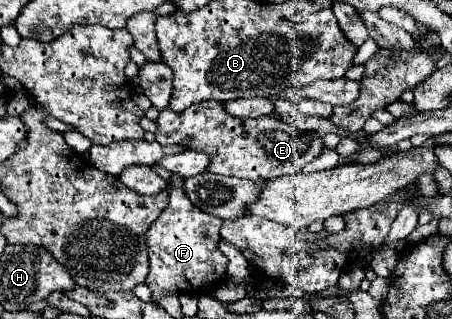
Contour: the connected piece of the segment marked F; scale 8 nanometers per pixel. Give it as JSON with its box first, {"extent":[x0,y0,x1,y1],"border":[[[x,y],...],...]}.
{"extent":[147,173,227,303],"border":[[[171,173],[169,179],[169,205],[149,227],[147,245],[149,245],[149,277],[147,287],[153,291],[155,303],[165,291],[177,293],[193,293],[193,289],[213,287],[221,279],[225,279],[227,257],[219,251],[219,229],[221,219],[215,215],[207,215],[205,211],[197,209],[185,193],[183,187],[185,179],[179,173]]]}

